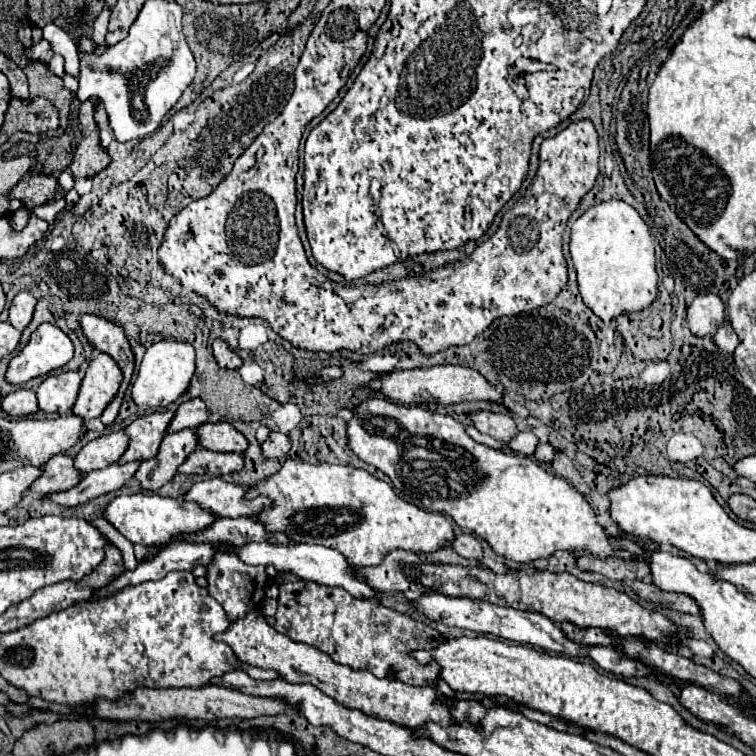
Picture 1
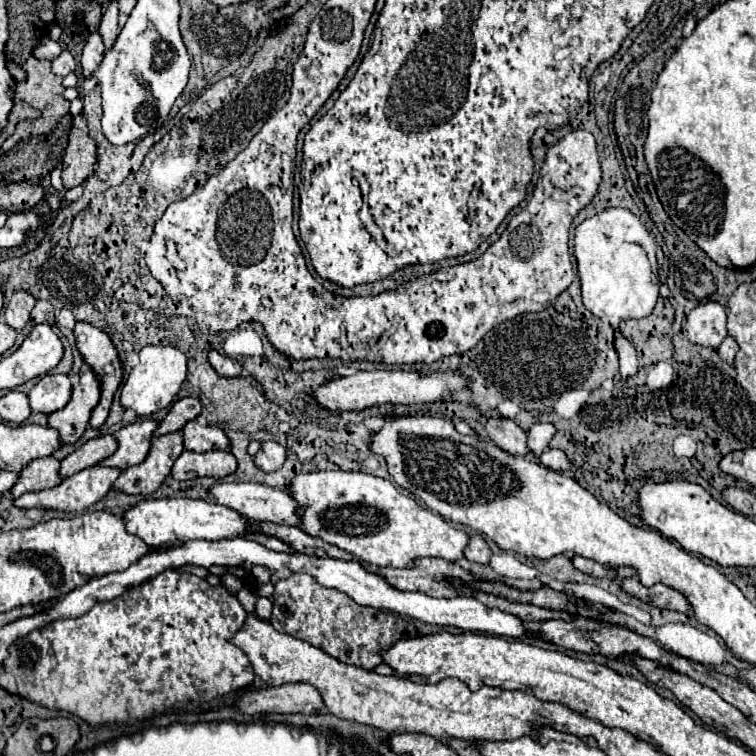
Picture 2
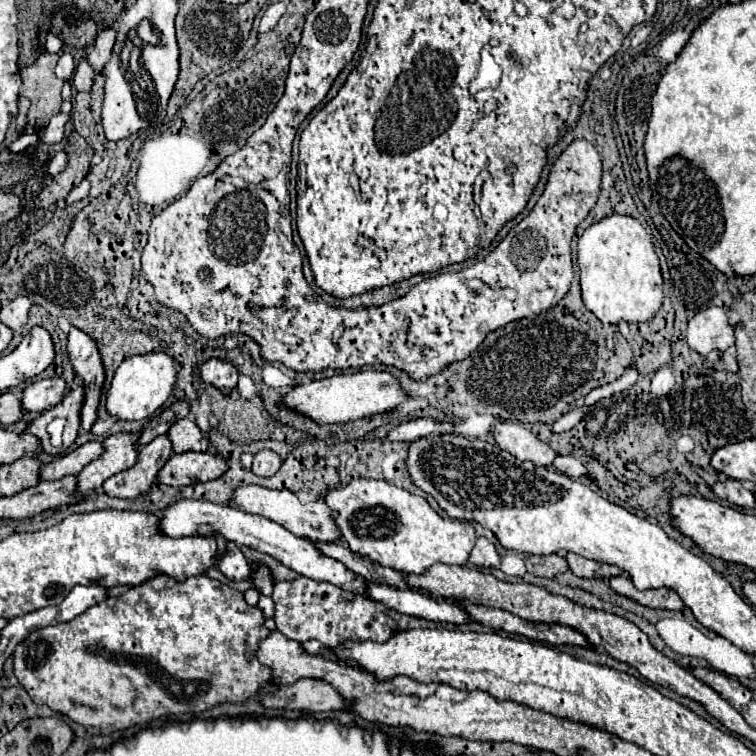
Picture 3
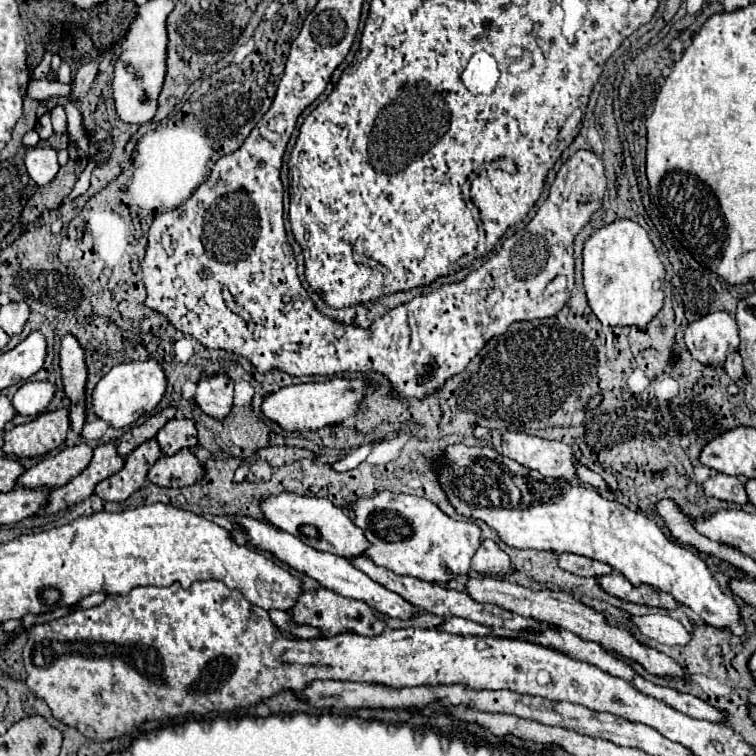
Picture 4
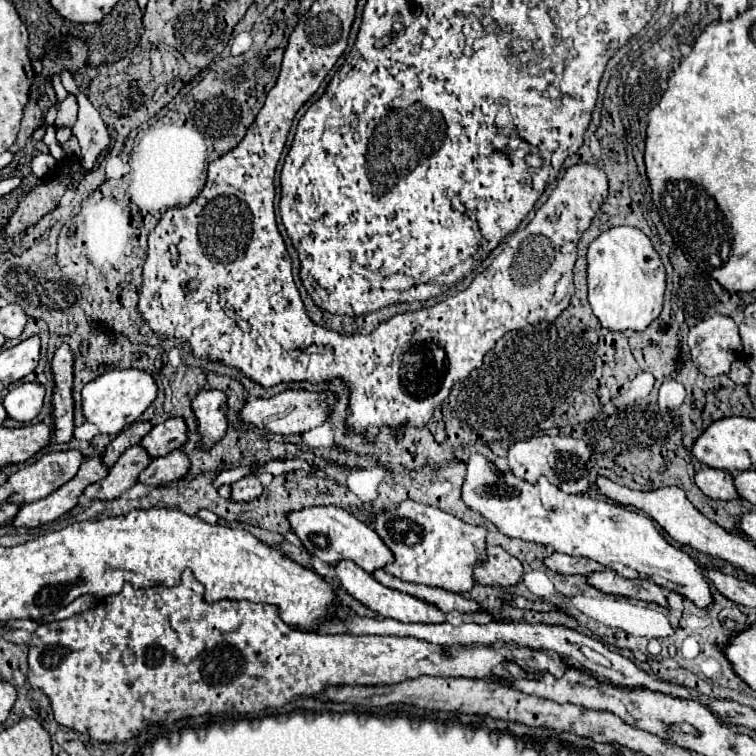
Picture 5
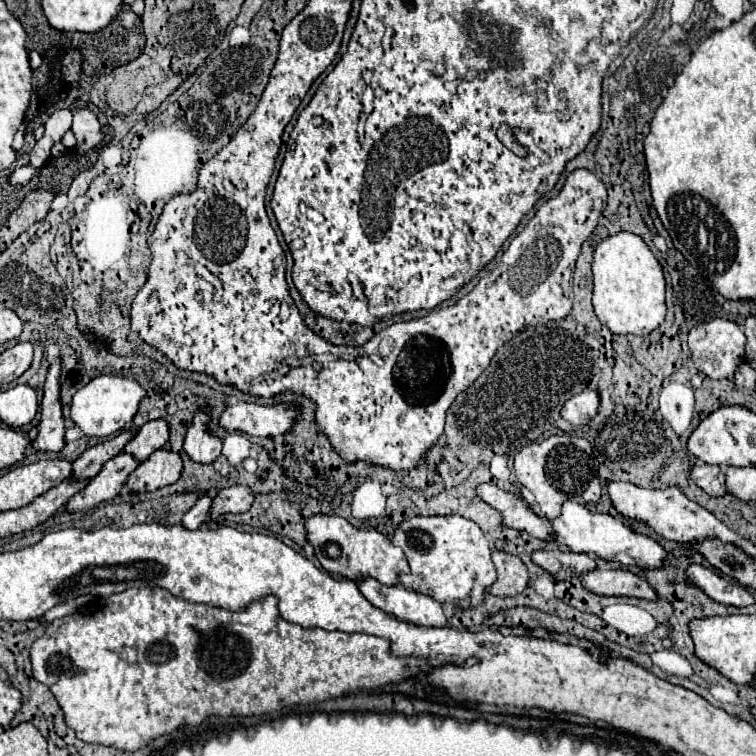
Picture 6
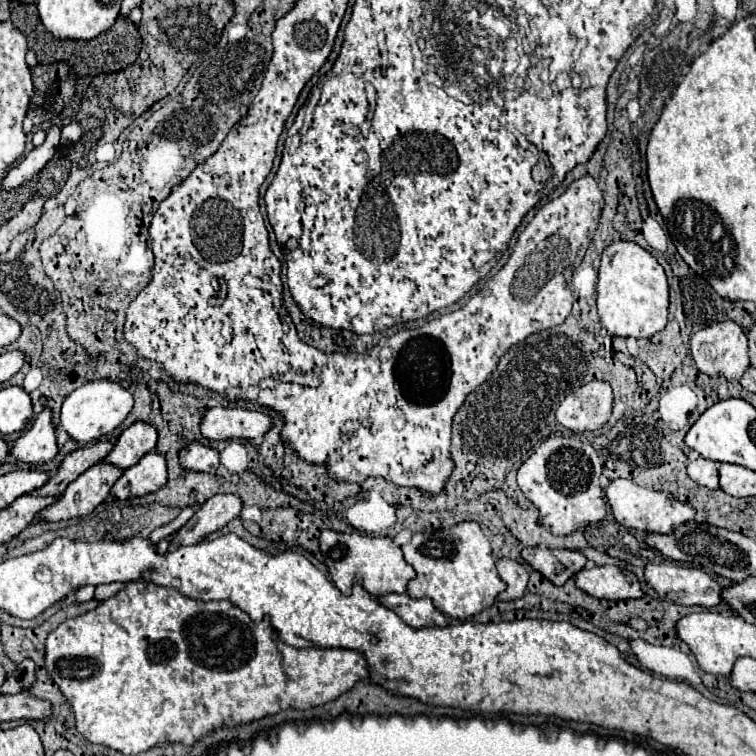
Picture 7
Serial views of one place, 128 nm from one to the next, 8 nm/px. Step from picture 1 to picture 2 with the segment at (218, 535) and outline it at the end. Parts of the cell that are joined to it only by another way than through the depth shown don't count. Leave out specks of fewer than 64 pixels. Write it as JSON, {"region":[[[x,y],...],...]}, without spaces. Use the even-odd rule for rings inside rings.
{"region":[[[262,522],[262,524],[256,524],[256,530],[262,530],[270,536],[280,538],[282,542],[290,544],[296,552],[316,552],[316,556],[332,556],[338,560],[356,560],[352,554],[344,552],[342,548],[336,548],[334,544],[324,544],[324,540],[320,540],[316,536],[308,536],[302,528]]]}

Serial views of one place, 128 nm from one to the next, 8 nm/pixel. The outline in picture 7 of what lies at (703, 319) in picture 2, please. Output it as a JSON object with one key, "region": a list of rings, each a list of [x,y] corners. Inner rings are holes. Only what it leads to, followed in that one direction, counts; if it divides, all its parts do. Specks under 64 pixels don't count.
{"region":[[[732,320],[712,324],[712,326],[696,332],[690,338],[690,354],[692,354],[692,360],[698,366],[698,370],[708,374],[708,376],[712,376],[712,378],[722,374],[726,380],[740,380],[744,376],[744,372],[748,370],[748,366],[750,366],[746,334]]]}

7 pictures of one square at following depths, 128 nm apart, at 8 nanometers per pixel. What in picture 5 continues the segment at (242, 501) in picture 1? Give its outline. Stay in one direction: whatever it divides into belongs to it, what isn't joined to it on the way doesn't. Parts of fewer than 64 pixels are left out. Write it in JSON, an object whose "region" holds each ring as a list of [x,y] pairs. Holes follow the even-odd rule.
{"region":[[[312,506],[304,508],[298,512],[290,514],[290,524],[296,536],[302,540],[304,548],[312,554],[318,556],[322,562],[336,566],[340,560],[352,560],[366,572],[374,572],[384,568],[394,560],[392,550],[380,540],[380,536],[374,532],[374,528],[362,524],[358,518],[348,514],[342,508],[336,506]]]}

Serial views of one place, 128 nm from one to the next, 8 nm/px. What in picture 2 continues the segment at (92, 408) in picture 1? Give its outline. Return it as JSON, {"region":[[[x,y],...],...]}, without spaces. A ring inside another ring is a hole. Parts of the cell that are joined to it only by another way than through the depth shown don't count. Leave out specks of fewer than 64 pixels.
{"region":[[[86,368],[80,374],[78,386],[74,386],[72,390],[70,402],[62,410],[48,414],[48,426],[58,430],[60,444],[74,444],[84,434],[90,420],[90,412],[98,404],[98,400],[100,400],[100,380],[90,368]]]}

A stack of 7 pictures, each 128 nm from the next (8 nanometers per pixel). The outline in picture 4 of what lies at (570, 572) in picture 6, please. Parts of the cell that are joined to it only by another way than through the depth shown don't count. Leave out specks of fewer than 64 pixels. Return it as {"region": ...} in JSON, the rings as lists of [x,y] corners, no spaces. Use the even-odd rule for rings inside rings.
{"region":[[[560,554],[558,564],[560,564],[560,568],[564,568],[566,572],[572,572],[576,576],[602,576],[602,574],[612,572],[612,568],[608,564],[596,562],[592,558],[578,556],[578,554]]]}

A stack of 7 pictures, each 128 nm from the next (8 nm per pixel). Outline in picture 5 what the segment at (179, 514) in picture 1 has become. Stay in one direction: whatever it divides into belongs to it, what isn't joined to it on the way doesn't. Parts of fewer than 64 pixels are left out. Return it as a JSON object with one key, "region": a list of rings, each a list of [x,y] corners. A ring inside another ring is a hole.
{"region":[[[342,560],[336,566],[336,574],[342,582],[342,588],[350,596],[354,596],[358,602],[362,602],[364,606],[368,606],[370,610],[374,610],[374,612],[378,612],[386,618],[394,618],[394,620],[400,620],[400,622],[424,622],[424,624],[442,624],[442,622],[446,622],[446,614],[442,610],[438,610],[434,604],[428,604],[428,602],[424,602],[420,598],[414,598],[410,594],[404,594],[404,592],[382,586],[378,580],[374,580],[372,574],[364,572],[360,566],[352,564],[350,560]]]}

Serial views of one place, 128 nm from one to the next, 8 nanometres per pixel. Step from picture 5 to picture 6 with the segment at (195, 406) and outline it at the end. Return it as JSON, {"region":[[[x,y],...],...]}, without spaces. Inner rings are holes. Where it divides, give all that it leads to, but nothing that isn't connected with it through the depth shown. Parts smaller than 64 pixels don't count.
{"region":[[[198,410],[184,438],[184,452],[190,456],[192,462],[198,464],[212,464],[222,450],[222,440],[206,430],[208,420],[210,416],[204,410]]]}

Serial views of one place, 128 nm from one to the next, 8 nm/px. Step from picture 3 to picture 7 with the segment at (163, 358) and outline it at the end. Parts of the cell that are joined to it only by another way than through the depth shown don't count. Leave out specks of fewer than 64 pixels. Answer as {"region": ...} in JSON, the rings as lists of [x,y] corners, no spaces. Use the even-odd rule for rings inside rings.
{"region":[[[94,380],[86,382],[84,386],[76,388],[72,394],[66,396],[60,412],[60,428],[74,440],[74,442],[94,442],[104,434],[110,434],[114,428],[122,424],[122,420],[132,410],[134,400],[128,390],[124,390],[116,382],[106,380]]]}

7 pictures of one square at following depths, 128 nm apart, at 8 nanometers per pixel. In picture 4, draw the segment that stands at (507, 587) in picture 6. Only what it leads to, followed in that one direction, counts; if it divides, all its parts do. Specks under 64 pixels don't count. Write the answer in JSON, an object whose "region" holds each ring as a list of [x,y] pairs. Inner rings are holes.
{"region":[[[484,540],[472,558],[472,572],[484,576],[502,576],[510,574],[514,568],[510,564],[510,556],[494,542]]]}

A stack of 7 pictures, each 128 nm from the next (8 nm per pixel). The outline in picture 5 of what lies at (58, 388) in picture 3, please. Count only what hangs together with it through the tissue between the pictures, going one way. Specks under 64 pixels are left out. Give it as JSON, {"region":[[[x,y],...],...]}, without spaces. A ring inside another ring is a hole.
{"region":[[[16,384],[2,400],[8,418],[28,424],[38,416],[44,402],[42,384]]]}

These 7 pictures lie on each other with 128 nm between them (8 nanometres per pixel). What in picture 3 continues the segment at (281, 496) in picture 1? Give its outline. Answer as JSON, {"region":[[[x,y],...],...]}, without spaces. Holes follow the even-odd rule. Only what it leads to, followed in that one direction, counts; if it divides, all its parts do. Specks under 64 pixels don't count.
{"region":[[[352,480],[348,486],[330,490],[326,504],[338,512],[342,540],[352,552],[394,568],[404,574],[424,574],[432,564],[468,564],[468,556],[476,544],[476,528],[472,522],[438,516],[426,498],[414,496],[386,480]]]}

